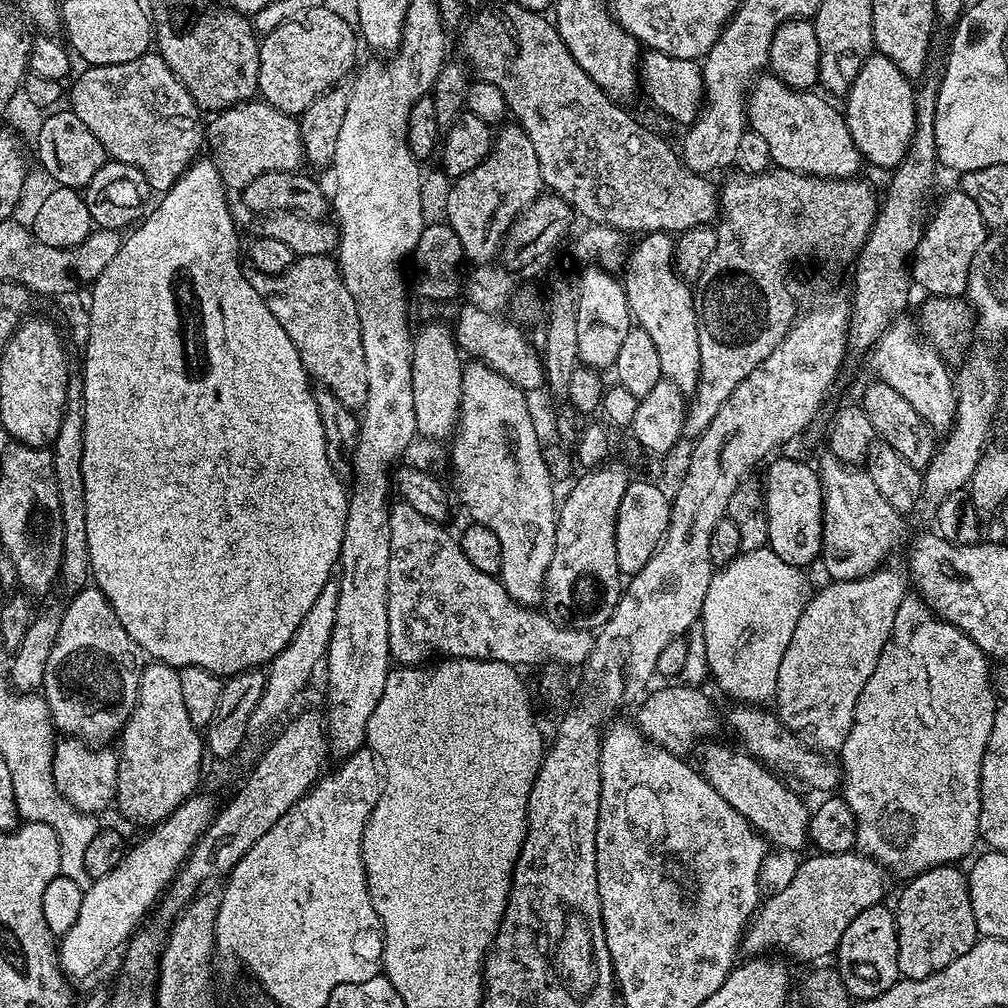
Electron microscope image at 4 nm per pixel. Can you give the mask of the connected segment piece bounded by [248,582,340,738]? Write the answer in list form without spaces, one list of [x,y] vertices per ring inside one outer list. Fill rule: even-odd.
[[[336,582],[322,586],[322,594],[318,594],[318,599],[315,600],[314,606],[310,606],[306,618],[302,618],[302,626],[298,626],[294,638],[290,638],[288,645],[274,657],[271,664],[267,665],[262,698],[258,698],[258,706],[254,706],[254,714],[250,714],[249,737],[264,735],[267,737],[285,719],[284,711],[295,702],[296,695],[303,690],[319,662],[321,665],[327,655],[329,640],[334,634],[339,589],[339,583]]]

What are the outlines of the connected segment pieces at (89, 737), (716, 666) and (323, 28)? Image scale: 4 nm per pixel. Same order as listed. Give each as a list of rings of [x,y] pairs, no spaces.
[[[85,586],[79,594],[71,597],[64,604],[62,626],[58,630],[54,650],[50,650],[50,658],[46,658],[42,685],[42,695],[57,733],[93,746],[111,745],[123,733],[124,724],[134,710],[140,670],[145,660],[144,651],[138,642],[134,642],[134,638],[130,638],[130,634],[126,634],[122,622],[118,622],[118,614],[114,614],[106,594],[102,594],[100,588]]]
[[[767,546],[743,552],[713,573],[700,627],[706,638],[709,675],[736,701],[764,704],[775,697],[782,656],[810,596],[804,575]]]
[[[305,6],[267,33],[260,40],[258,62],[258,86],[262,99],[288,116],[299,117],[310,102],[337,87],[343,81],[340,79],[357,67],[358,32],[349,24],[332,8]]]

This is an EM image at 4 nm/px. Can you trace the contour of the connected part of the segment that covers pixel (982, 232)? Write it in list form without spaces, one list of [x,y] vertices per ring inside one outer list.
[[[953,190],[937,206],[936,213],[930,216],[923,225],[920,241],[910,261],[912,283],[917,289],[925,288],[929,297],[963,297],[968,291],[970,262],[974,262],[974,254],[978,254],[978,246],[982,246],[990,229],[978,211],[974,198],[959,190]]]

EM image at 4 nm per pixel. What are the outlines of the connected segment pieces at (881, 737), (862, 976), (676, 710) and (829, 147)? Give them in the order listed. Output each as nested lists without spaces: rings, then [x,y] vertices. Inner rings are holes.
[[[905,595],[894,618],[894,630],[878,658],[878,666],[874,666],[874,674],[870,674],[870,682],[862,686],[862,694],[858,694],[850,734],[846,734],[846,742],[838,753],[838,764],[842,769],[842,789],[844,788],[842,797],[849,804],[856,819],[855,847],[871,860],[878,861],[893,877],[896,875],[911,878],[931,868],[955,865],[960,862],[956,860],[962,859],[963,856],[971,857],[972,847],[980,840],[980,763],[990,742],[990,730],[994,726],[998,707],[996,692],[992,689],[994,668],[992,672],[988,664],[991,664],[989,656],[966,633],[955,628],[950,622],[941,620],[919,595]]]
[[[881,902],[862,910],[862,914],[858,914],[858,918],[846,926],[846,934],[842,934],[840,945],[836,947],[834,964],[853,1001],[878,998],[878,994],[886,994],[886,990],[890,990],[890,986],[901,979],[896,913],[886,905]]]
[[[676,682],[673,688],[660,688],[656,693],[643,697],[639,705],[640,713],[634,717],[640,733],[652,744],[665,748],[673,755],[683,757],[696,743],[699,745],[705,738],[712,738],[716,727],[722,724],[722,716],[716,713],[712,700],[699,687],[689,687],[685,683]]]
[[[771,74],[761,75],[753,83],[748,93],[748,122],[751,131],[768,143],[775,167],[834,180],[846,180],[859,173],[860,151],[854,146],[854,138],[850,138],[843,111],[831,102],[819,91],[791,88]]]

